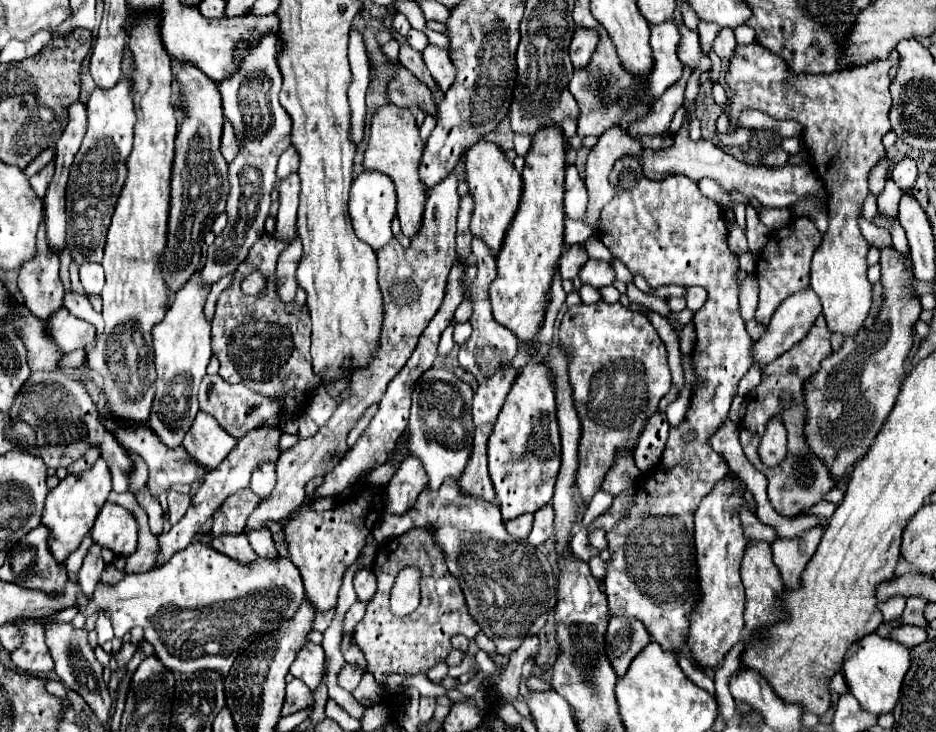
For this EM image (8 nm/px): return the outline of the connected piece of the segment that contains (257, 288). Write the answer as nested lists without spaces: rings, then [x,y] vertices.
[[[252,272],[250,276],[246,276],[246,280],[242,280],[242,292],[246,292],[248,296],[258,296],[266,290],[268,278],[262,276],[262,272]]]

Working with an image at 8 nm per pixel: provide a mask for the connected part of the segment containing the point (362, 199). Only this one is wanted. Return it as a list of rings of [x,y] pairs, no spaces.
[[[362,172],[350,190],[350,218],[360,240],[370,244],[370,248],[380,250],[392,240],[392,220],[396,218],[396,188],[394,182],[382,172]]]

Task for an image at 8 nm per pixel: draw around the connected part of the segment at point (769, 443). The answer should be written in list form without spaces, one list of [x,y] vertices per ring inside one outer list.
[[[772,420],[760,444],[760,458],[766,466],[776,466],[786,456],[786,430],[780,420]]]

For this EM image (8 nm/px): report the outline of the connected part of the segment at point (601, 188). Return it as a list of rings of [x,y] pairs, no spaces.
[[[612,124],[598,136],[596,146],[588,154],[586,162],[586,190],[588,190],[588,208],[584,224],[594,228],[594,236],[598,236],[598,220],[602,208],[614,196],[612,186],[608,182],[608,174],[612,170],[612,162],[624,154],[638,155],[642,148],[636,140],[622,130],[620,124]]]

